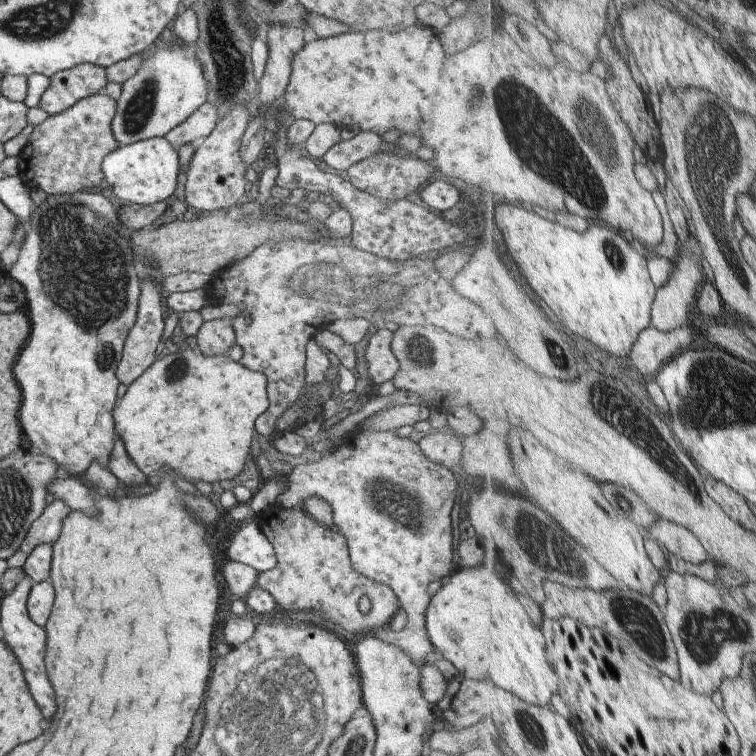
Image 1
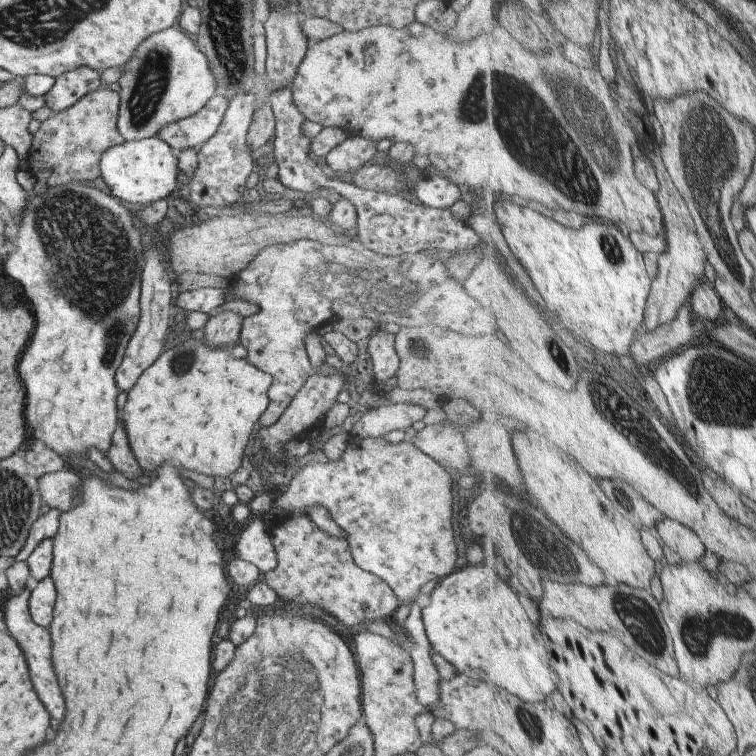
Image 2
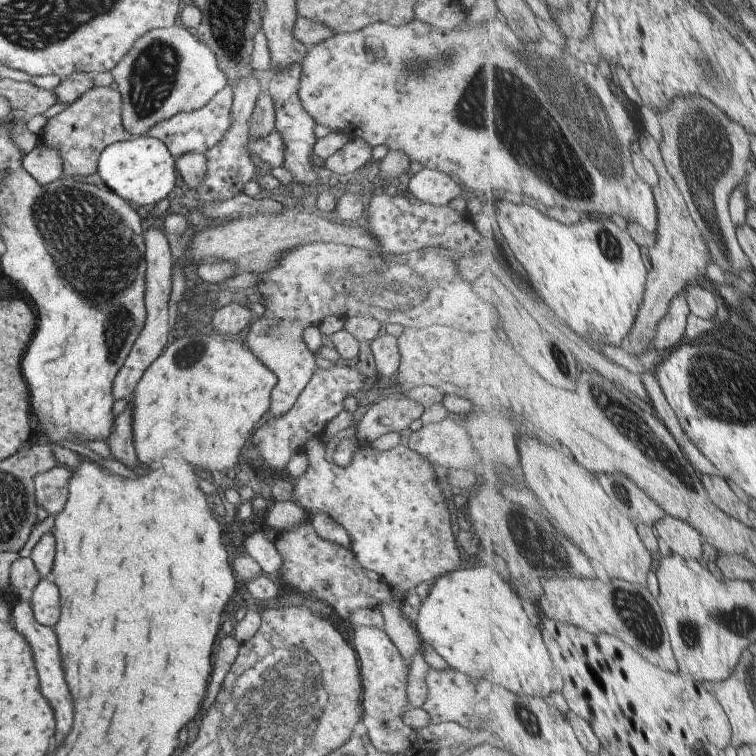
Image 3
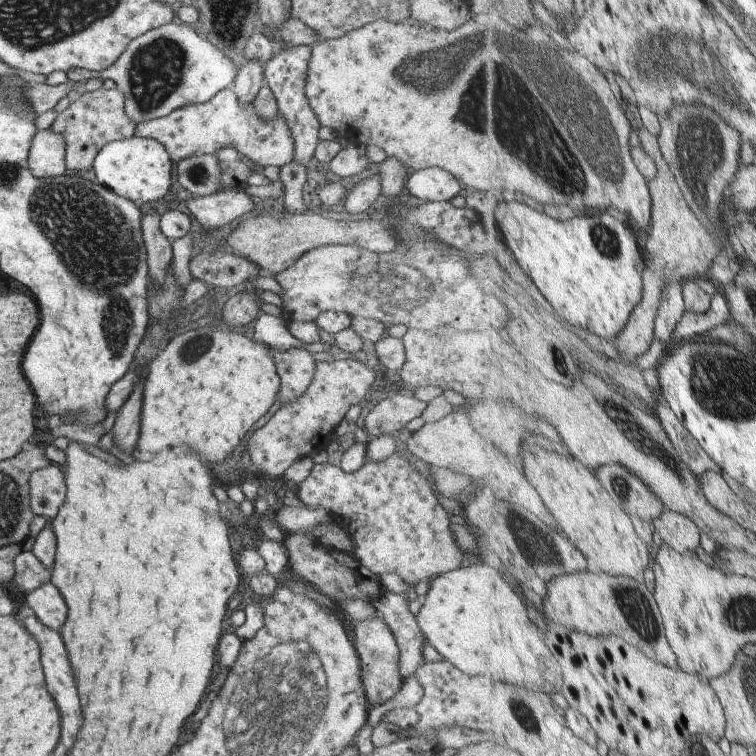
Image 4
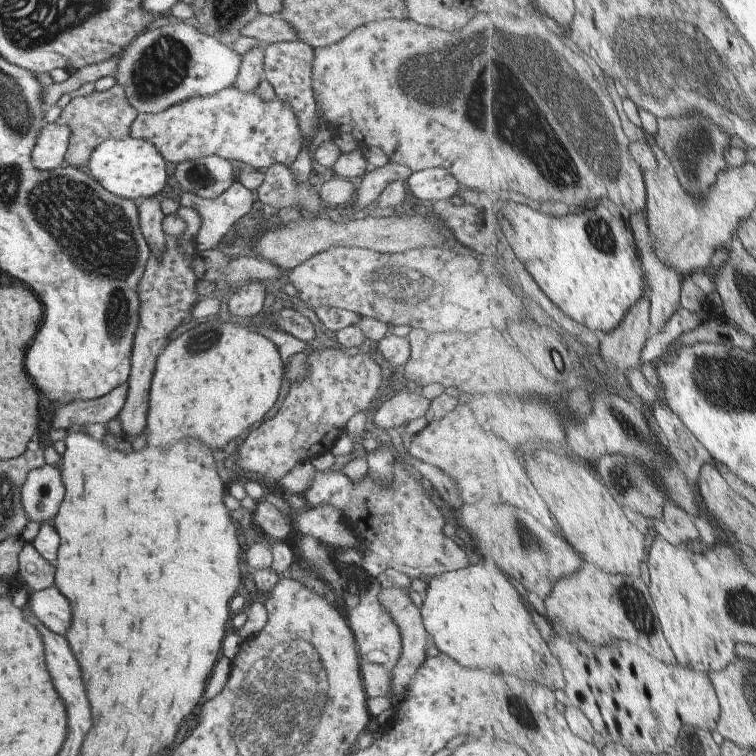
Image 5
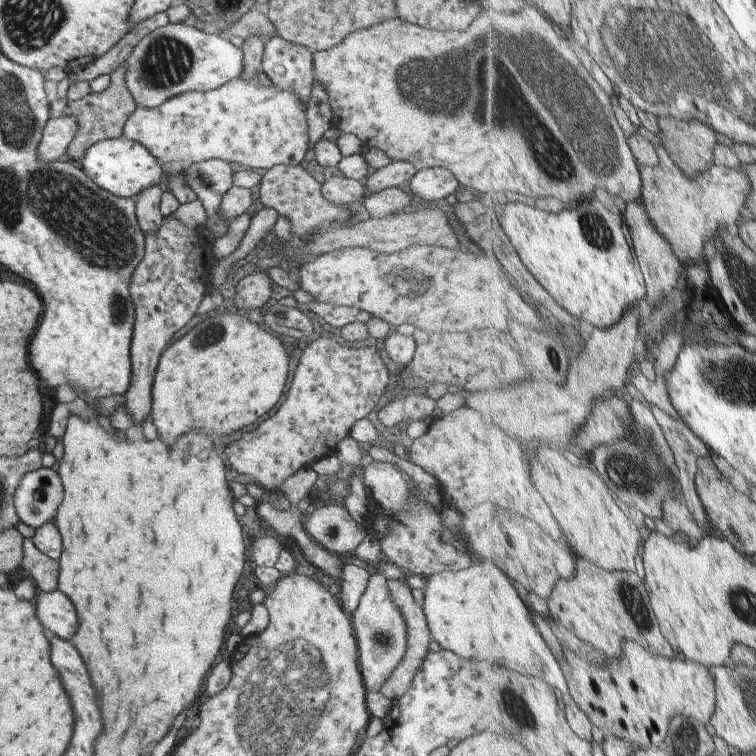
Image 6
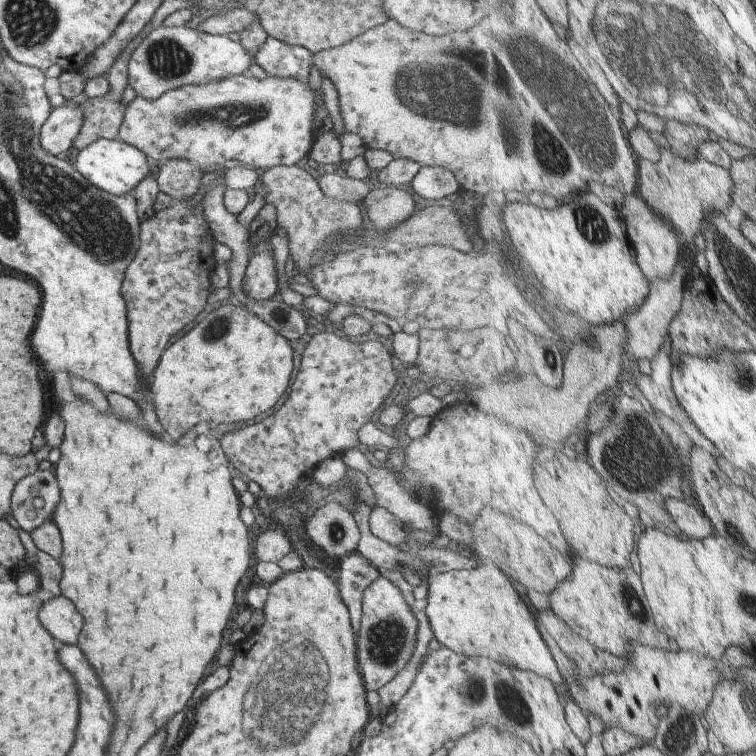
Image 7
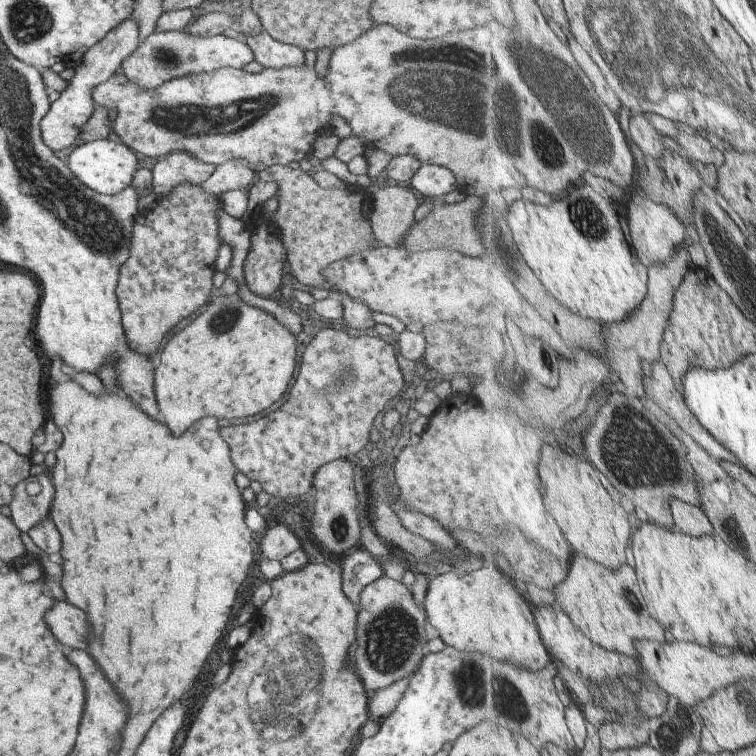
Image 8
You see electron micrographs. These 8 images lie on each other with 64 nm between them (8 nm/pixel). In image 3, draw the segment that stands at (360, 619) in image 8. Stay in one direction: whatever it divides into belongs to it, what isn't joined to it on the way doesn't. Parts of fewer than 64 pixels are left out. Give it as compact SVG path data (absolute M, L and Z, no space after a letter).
M355 627L354 650L360 667L363 686L363 718L361 728L366 730L374 748L384 754L404 753L420 744L418 731L404 724L404 712L412 709L406 695L408 686L409 664L402 658L396 645L390 640L385 630L377 627Z

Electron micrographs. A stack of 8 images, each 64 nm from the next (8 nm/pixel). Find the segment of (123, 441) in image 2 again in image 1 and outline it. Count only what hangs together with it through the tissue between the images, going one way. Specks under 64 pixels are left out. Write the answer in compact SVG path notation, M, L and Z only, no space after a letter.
M119 437L115 439L115 445L111 450L107 468L119 482L126 484L126 486L136 488L136 486L146 484L146 476L134 466L134 462L132 462L132 459L128 456L124 443Z

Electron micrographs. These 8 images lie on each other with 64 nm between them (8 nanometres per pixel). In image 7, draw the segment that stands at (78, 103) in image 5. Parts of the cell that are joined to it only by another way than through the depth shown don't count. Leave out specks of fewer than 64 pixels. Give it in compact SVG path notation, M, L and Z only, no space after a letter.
M126 48L119 54L115 63L107 70L107 79L110 83L109 93L99 97L83 98L81 109L83 112L83 123L78 132L78 136L73 140L72 152L81 151L89 144L96 142L98 139L114 139L119 136L119 128L121 127L123 116L125 115L127 106L122 104L122 96L128 82L128 61L131 55L131 50Z

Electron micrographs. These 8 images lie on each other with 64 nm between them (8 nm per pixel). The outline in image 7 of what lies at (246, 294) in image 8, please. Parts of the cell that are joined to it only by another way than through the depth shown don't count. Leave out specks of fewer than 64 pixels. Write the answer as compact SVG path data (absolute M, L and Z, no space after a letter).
M214 165L212 166L212 171L204 171L201 176L201 181L199 182L198 189L200 187L206 188L203 196L203 215L205 216L209 230L212 231L213 238L224 244L227 244L232 249L233 257L228 268L230 282L229 286L232 290L232 298L236 302L240 303L242 306L246 306L247 310L252 314L257 315L266 324L269 324L279 335L287 338L289 341L301 339L302 336L310 330L309 324L297 308L286 304L286 302L276 301L274 298L265 301L257 301L254 299L249 299L242 290L241 282L247 269L247 264L249 263L250 250L252 250L249 245L249 230L242 227L236 221L237 215L233 215L228 212L226 207L224 207L223 196L226 192L227 184L225 181L225 170L227 166L224 165Z

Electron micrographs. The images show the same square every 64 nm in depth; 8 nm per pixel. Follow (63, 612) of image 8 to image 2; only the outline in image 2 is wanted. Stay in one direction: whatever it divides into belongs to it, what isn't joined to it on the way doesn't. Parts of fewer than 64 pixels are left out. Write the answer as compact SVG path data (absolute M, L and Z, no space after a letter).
M50 577L35 582L31 587L29 611L34 622L38 622L38 626L46 626L46 628L50 626L54 600L56 600L56 588Z

